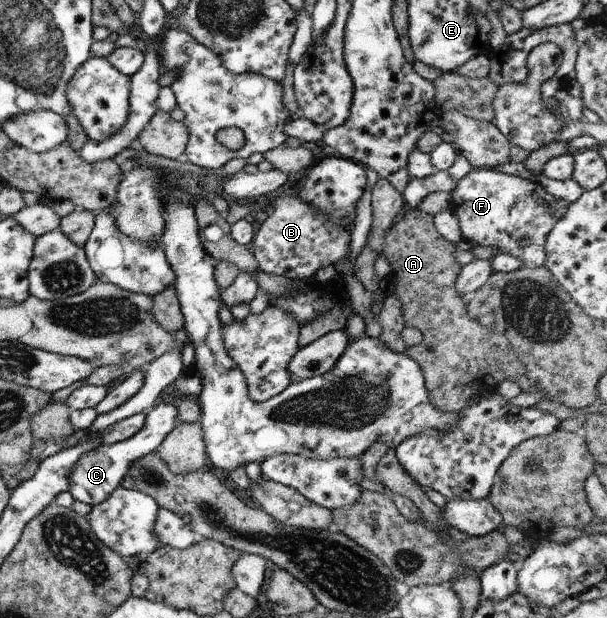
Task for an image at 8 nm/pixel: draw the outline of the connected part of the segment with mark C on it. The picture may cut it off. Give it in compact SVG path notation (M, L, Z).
M159 403L156 405L148 415L145 415L143 429L140 429L138 433L122 442L101 444L78 459L69 476L70 496L73 500L88 504L90 507L100 504L119 486L121 479L127 476L130 463L149 452L154 452L178 423L180 423L178 413L173 404Z

